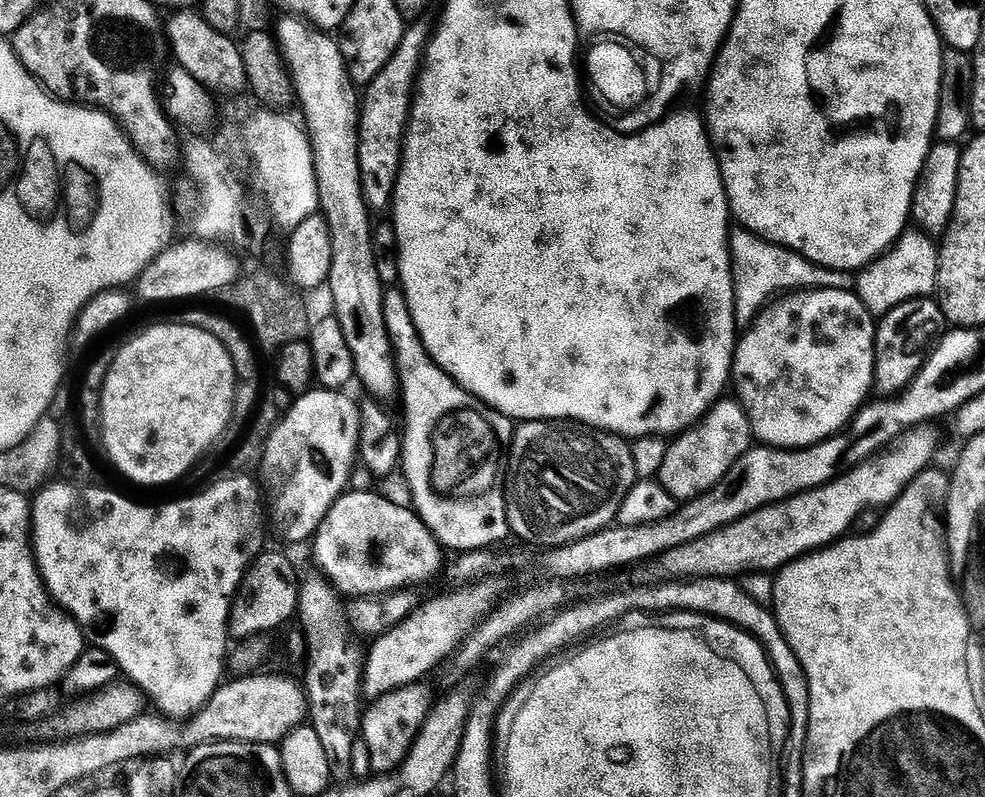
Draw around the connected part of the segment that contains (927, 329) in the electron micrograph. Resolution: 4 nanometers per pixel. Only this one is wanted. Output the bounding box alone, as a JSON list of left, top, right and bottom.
[876,298,946,394]

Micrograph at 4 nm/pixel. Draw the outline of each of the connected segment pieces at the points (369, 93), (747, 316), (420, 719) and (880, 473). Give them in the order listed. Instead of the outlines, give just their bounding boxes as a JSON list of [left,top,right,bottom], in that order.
[[358,34,424,213],[730,227,856,329],[362,682,434,774],[652,430,932,582]]

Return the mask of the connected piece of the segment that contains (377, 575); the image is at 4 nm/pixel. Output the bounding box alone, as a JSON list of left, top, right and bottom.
[312,490,445,596]

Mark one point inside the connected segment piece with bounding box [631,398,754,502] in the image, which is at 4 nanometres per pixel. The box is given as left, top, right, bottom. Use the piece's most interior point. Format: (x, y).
(700, 456)

